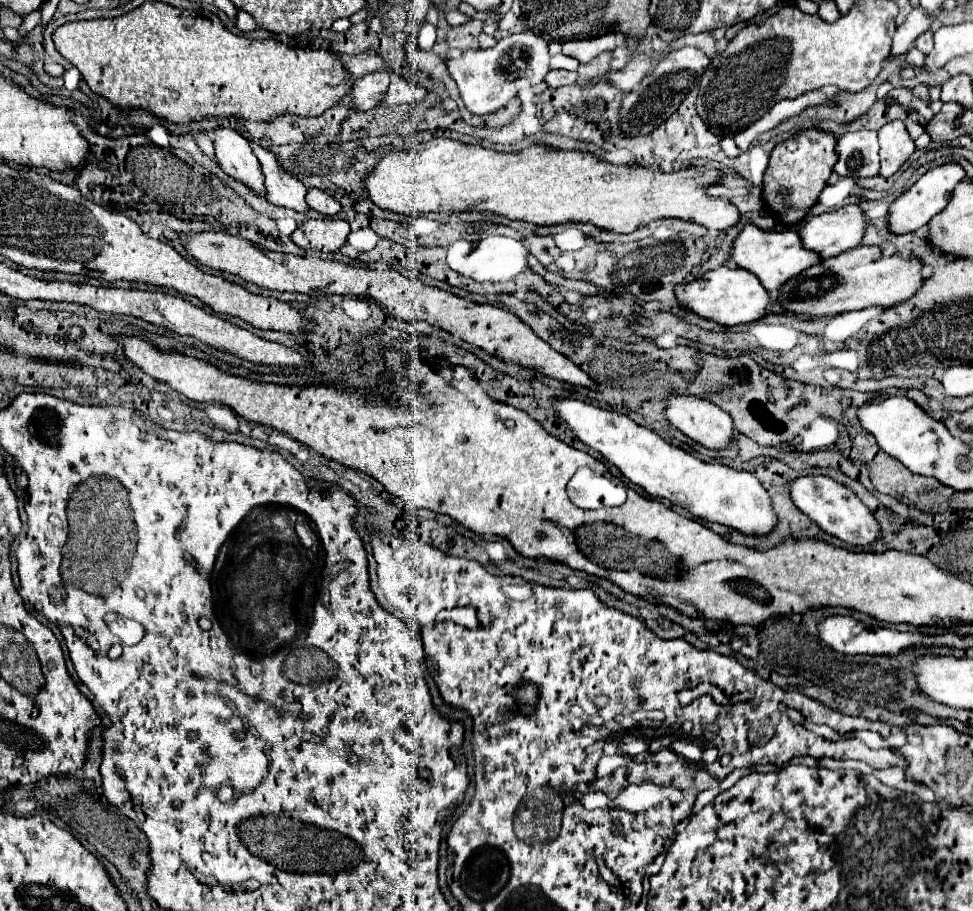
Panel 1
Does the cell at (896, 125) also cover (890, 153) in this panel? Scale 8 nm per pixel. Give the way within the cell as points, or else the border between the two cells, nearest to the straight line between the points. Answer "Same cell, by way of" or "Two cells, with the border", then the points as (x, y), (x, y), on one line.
Same cell, by way of (889, 139)

